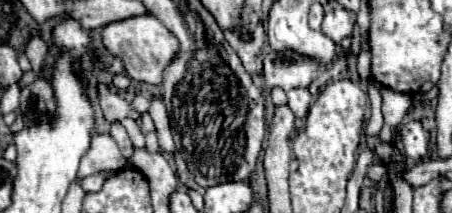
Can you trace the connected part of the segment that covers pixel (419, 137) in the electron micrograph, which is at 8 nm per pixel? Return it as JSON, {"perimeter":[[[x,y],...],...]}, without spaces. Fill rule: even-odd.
{"perimeter":[[[407,121],[401,125],[401,149],[409,159],[423,159],[429,151],[429,133],[419,121]]]}

